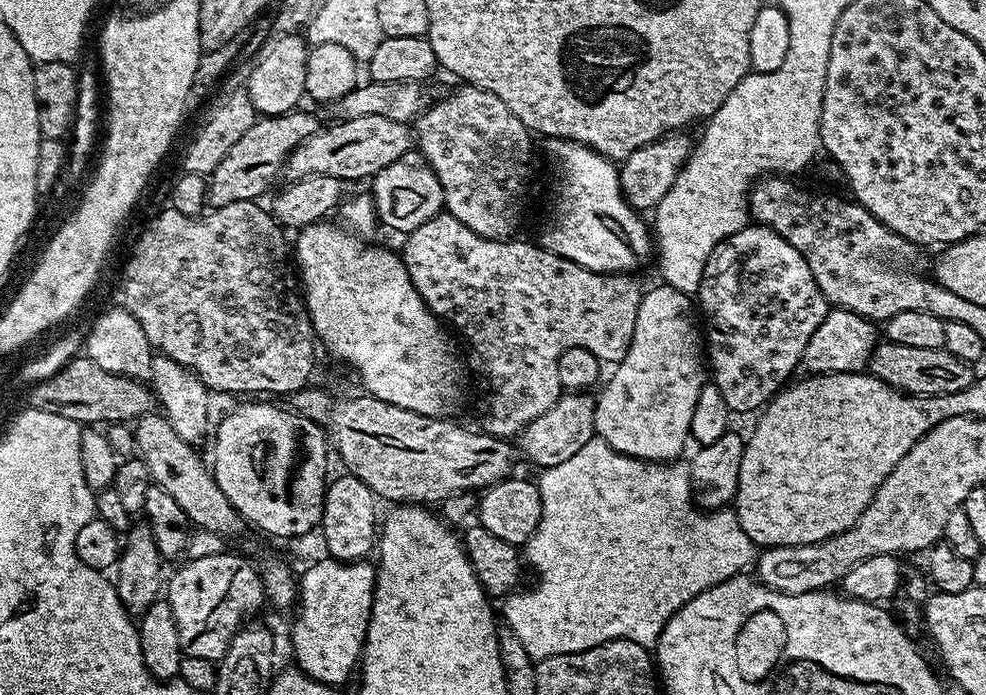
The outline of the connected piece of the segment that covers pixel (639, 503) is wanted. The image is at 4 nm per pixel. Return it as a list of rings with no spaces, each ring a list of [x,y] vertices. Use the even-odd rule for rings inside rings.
[[[594,438],[586,442],[586,446],[582,446],[582,450],[574,454],[574,458],[566,458],[566,462],[558,462],[558,466],[543,469],[539,475],[542,518],[538,522],[538,530],[534,530],[534,534],[522,548],[527,567],[536,571],[536,585],[529,592],[513,592],[503,601],[504,616],[502,612],[503,623],[518,638],[518,642],[526,646],[526,654],[530,654],[535,661],[545,660],[554,654],[578,654],[611,640],[629,640],[638,642],[638,646],[643,648],[655,649],[666,622],[671,616],[678,614],[678,610],[682,610],[682,606],[686,606],[690,598],[698,598],[698,594],[706,589],[726,582],[731,576],[747,573],[755,565],[758,545],[750,538],[750,534],[746,534],[746,530],[742,530],[735,511],[728,506],[715,510],[705,510],[698,506],[687,463],[639,460],[614,450],[604,440]]]

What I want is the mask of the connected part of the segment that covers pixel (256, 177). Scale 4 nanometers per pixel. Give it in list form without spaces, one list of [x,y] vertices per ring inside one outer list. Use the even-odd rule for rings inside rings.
[[[300,111],[284,112],[281,116],[260,116],[254,126],[250,126],[250,130],[246,130],[234,146],[230,146],[230,154],[226,154],[226,158],[222,158],[222,162],[218,162],[216,169],[207,177],[206,200],[213,209],[227,206],[230,202],[261,199],[260,195],[275,182],[276,175],[284,172],[288,155],[318,131],[315,118],[308,112]]]

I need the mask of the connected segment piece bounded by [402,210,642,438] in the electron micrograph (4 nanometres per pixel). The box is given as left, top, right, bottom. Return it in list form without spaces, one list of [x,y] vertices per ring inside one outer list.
[[[441,210],[437,216],[422,222],[422,226],[418,226],[414,231],[407,233],[405,240],[408,241],[404,244],[404,252],[402,251],[402,259],[406,270],[428,309],[434,315],[440,317],[445,325],[451,326],[453,324],[468,339],[473,354],[480,359],[480,368],[484,371],[484,380],[486,383],[492,384],[492,397],[488,400],[488,408],[492,413],[485,418],[482,428],[483,431],[489,432],[492,436],[501,438],[519,437],[526,425],[534,422],[534,418],[538,418],[538,414],[546,414],[546,410],[550,410],[550,406],[554,406],[554,402],[562,394],[558,382],[558,358],[562,358],[562,354],[566,350],[585,348],[602,362],[608,363],[609,360],[609,365],[612,366],[619,364],[620,359],[628,355],[630,342],[634,338],[634,322],[638,322],[638,306],[642,295],[642,287],[640,288],[639,282],[635,280],[637,278],[635,275],[591,272],[558,254],[554,254],[549,248],[545,248],[539,243],[536,243],[537,245],[527,244],[526,241],[520,239],[491,240],[490,238],[482,238],[482,234],[474,234],[474,230],[470,230],[470,226],[462,226],[462,222],[458,222],[458,218],[454,218],[447,210]]]

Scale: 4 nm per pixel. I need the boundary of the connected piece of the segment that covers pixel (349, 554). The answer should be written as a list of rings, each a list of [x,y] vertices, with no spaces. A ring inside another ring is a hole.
[[[343,474],[336,481],[327,485],[324,494],[324,509],[318,525],[324,531],[324,548],[333,560],[360,562],[368,555],[373,555],[378,544],[378,516],[376,520],[376,504],[378,498],[354,475]]]

